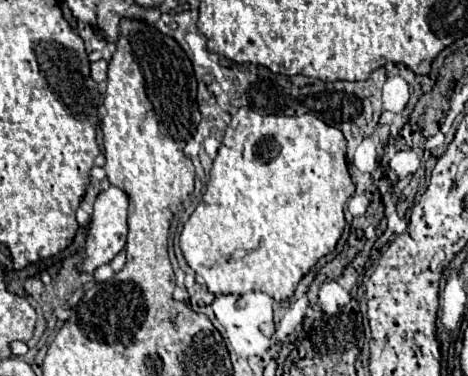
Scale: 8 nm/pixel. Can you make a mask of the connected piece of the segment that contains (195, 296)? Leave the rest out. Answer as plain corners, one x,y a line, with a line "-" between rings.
197,283
188,288
188,293
190,297
189,304
196,313
202,313
199,308
210,305
215,298
214,294
210,293
205,286

